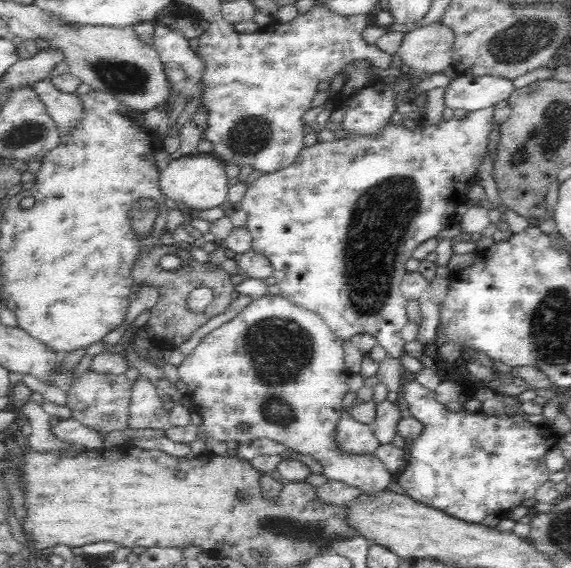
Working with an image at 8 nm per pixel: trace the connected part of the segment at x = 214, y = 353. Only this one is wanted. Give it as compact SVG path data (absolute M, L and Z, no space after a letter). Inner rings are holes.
M280 294L266 295L245 306L234 318L207 334L180 366L179 380L192 392L193 410L202 416L195 438L246 444L256 438L269 438L293 452L310 454L324 467L323 475L330 481L339 480L356 486L366 495L384 492L392 475L375 454L346 455L336 449L334 428L343 412L342 400L349 392L347 381L353 377L345 367L342 339L313 312L290 302ZM240 424L250 424L249 431L240 433Z

